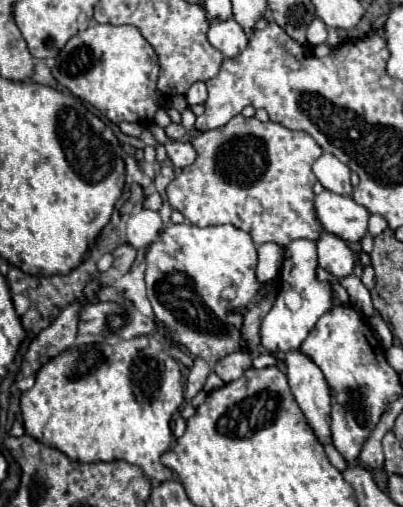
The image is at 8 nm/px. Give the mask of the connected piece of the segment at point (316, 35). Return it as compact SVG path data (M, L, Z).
M315 20L311 22L311 26L307 28L307 42L311 46L317 46L317 44L323 44L327 40L327 26L323 20Z

